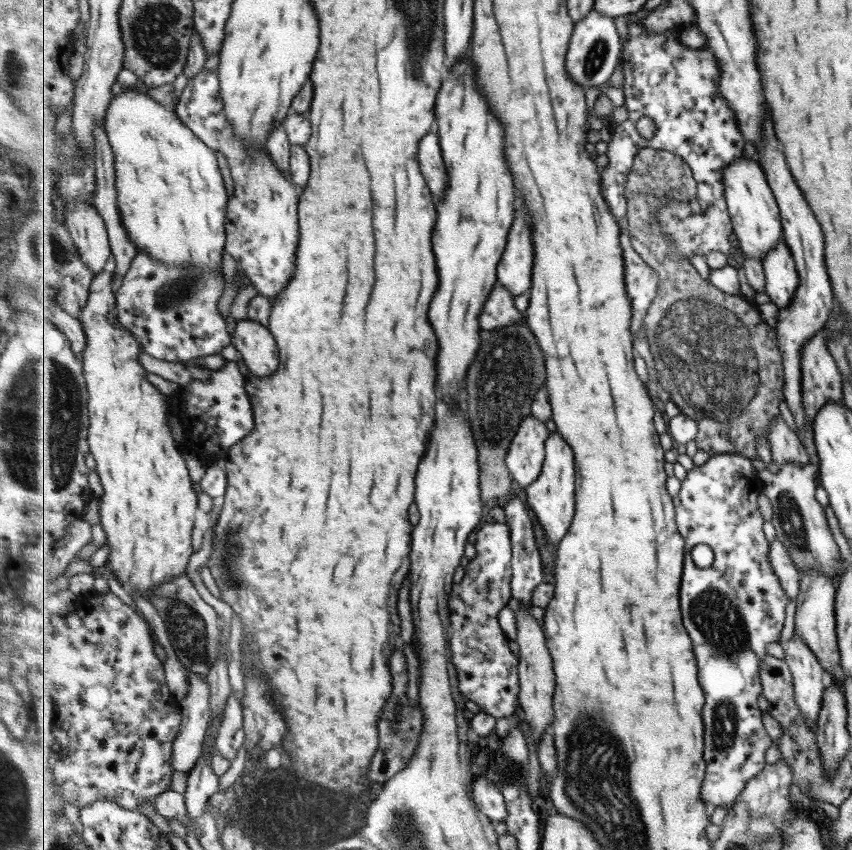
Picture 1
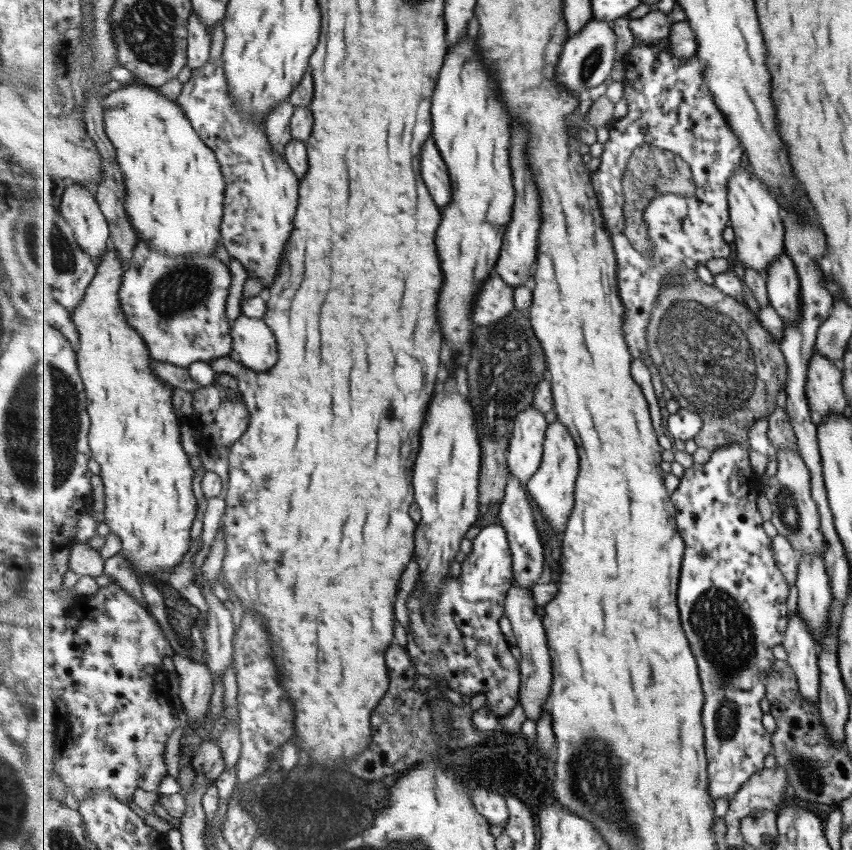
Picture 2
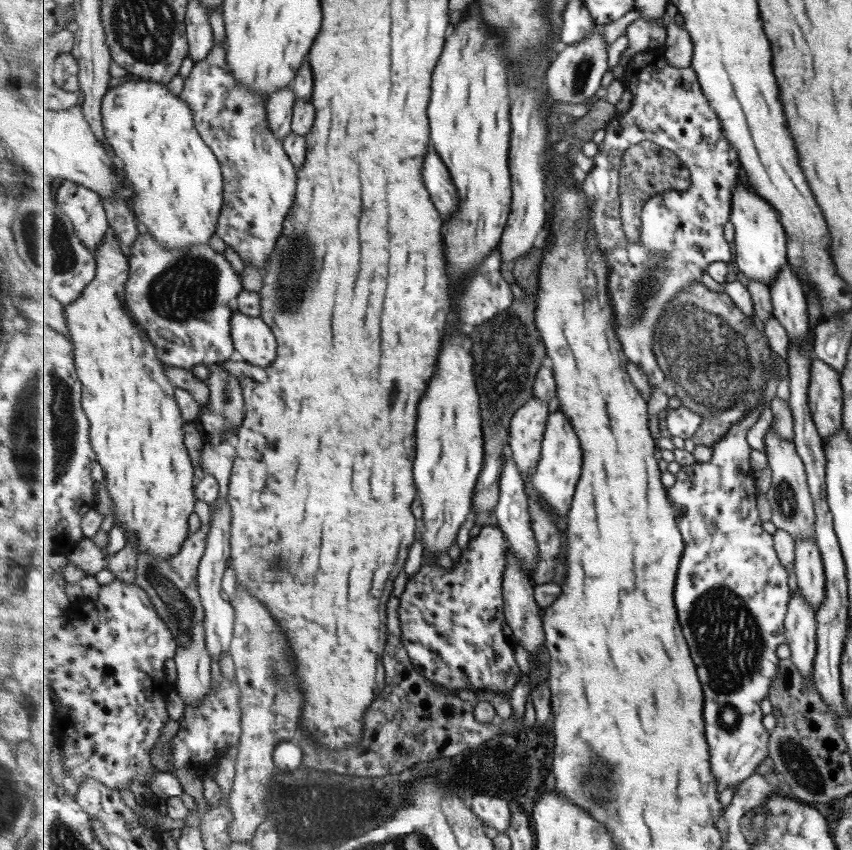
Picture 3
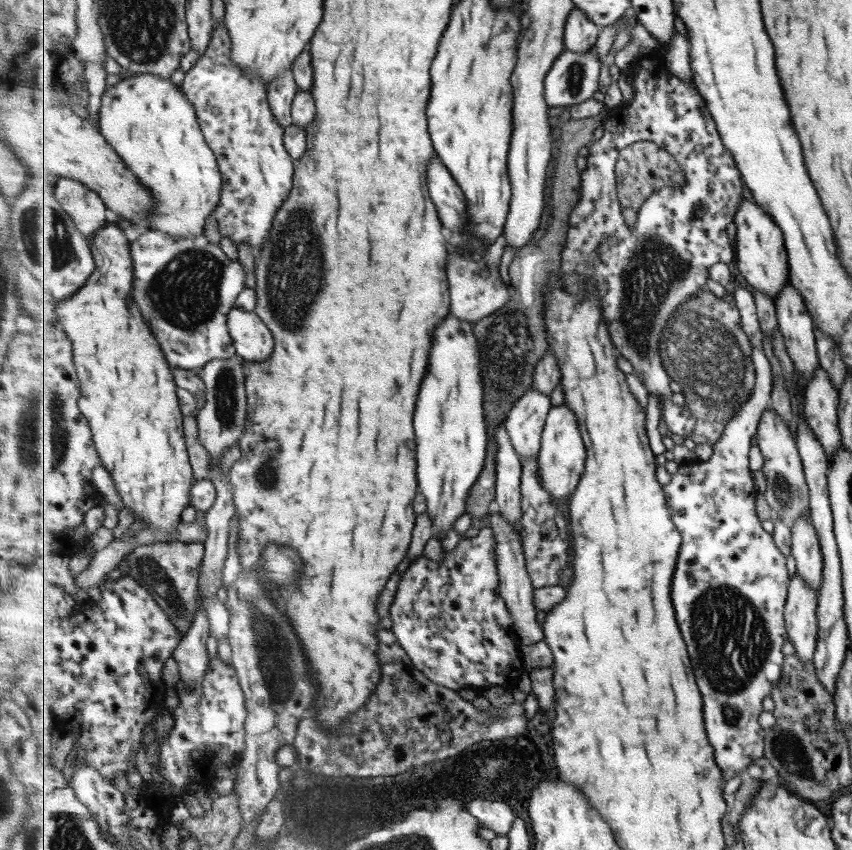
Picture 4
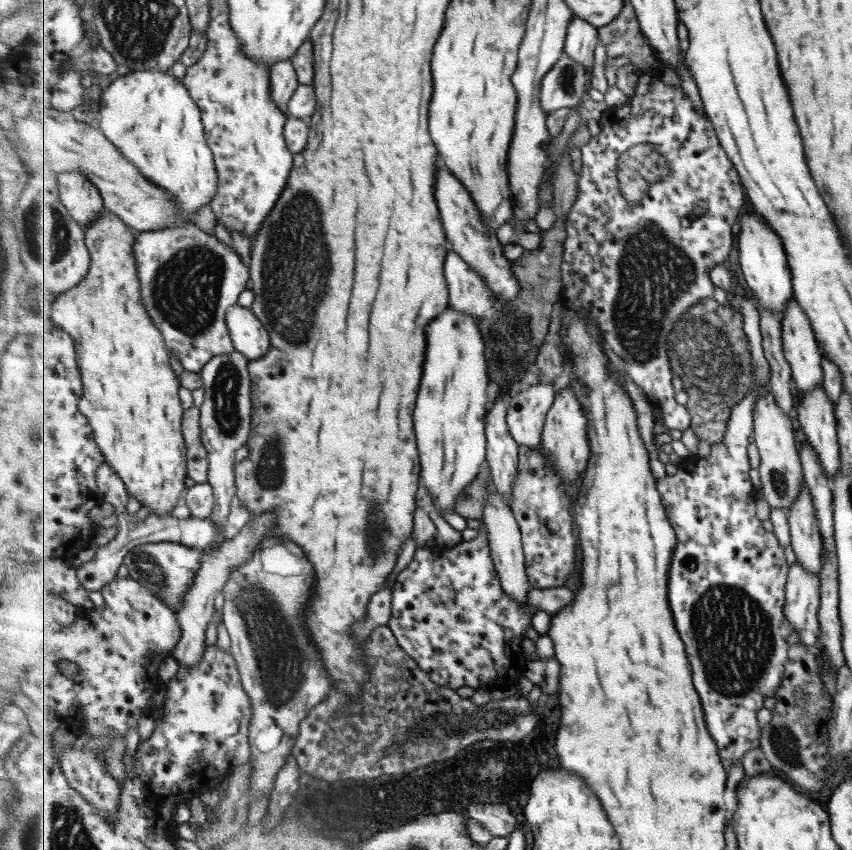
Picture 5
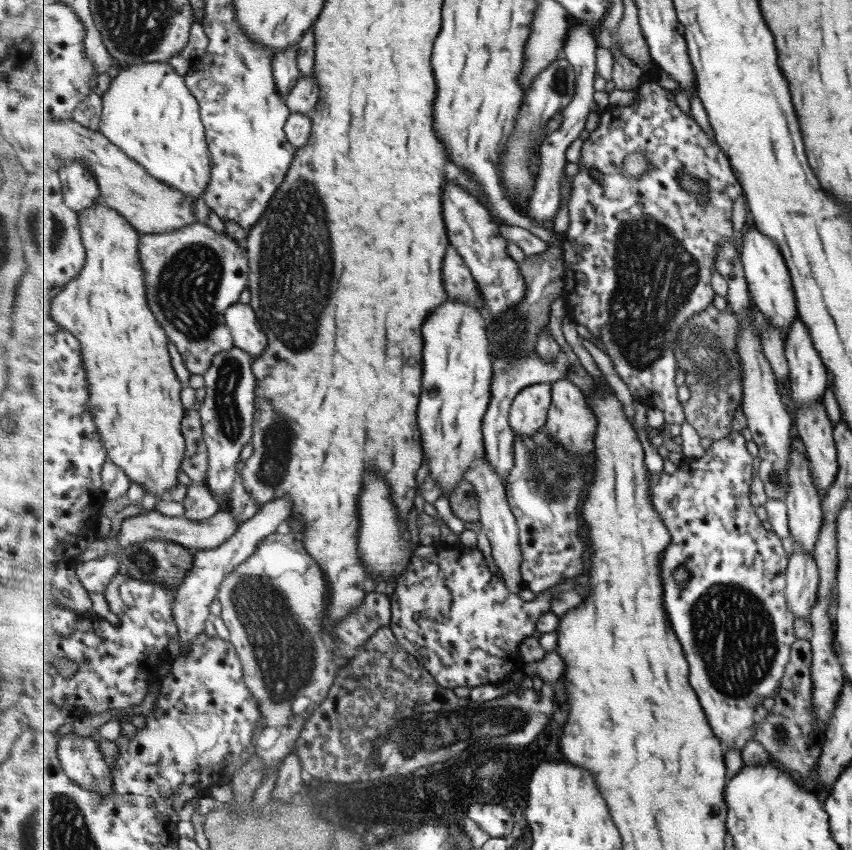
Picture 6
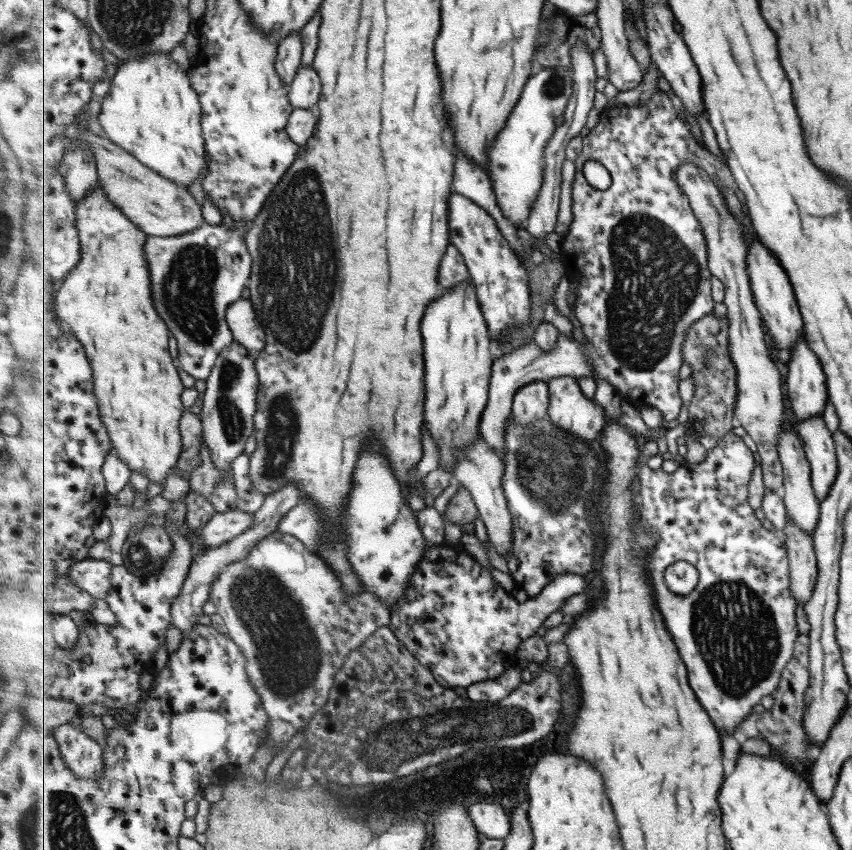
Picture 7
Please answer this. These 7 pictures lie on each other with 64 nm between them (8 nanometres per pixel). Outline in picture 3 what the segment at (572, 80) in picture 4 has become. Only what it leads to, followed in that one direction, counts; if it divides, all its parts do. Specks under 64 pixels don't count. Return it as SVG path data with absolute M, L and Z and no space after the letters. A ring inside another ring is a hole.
M597 25L593 32L578 43L562 45L553 58L553 62L546 72L546 88L550 97L557 103L572 102L579 104L591 98L599 88L609 72L609 44L605 40L605 28Z

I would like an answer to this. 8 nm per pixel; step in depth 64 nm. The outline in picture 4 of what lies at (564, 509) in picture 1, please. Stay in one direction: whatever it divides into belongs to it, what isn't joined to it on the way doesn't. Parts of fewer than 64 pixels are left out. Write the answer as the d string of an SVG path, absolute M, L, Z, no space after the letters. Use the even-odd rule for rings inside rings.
M563 404L553 406L542 436L542 447L538 460L540 475L543 476L544 488L552 492L556 501L567 507L580 484L581 477L586 469L588 447L581 433L581 422L571 405Z

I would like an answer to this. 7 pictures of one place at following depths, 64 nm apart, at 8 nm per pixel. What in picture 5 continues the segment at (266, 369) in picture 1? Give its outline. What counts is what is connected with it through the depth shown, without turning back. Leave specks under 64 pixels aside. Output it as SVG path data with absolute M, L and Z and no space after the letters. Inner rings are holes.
M238 304L228 311L226 320L236 350L251 361L264 359L272 347L272 337L253 310Z

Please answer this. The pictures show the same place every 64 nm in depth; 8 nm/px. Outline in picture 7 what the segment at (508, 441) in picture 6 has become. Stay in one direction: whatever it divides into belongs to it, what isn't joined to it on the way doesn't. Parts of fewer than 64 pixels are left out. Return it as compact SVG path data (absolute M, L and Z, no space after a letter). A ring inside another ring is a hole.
M663 90L657 91L652 96L651 100L648 100L645 104L634 106L615 106L614 108L606 108L599 118L599 121L595 127L591 129L591 132L587 137L583 138L583 147L580 155L574 160L576 166L576 174L572 182L572 223L565 233L563 240L564 250L560 252L561 262L566 277L576 282L576 303L574 304L575 316L578 318L581 324L581 330L585 334L587 344L577 342L573 337L560 334L557 346L553 351L543 351L541 347L532 342L522 346L521 349L515 350L511 353L507 353L502 357L495 357L494 364L492 366L492 386L490 387L490 397L488 400L488 408L484 411L482 420L480 421L480 432L484 436L484 439L491 444L492 449L502 458L505 463L506 460L506 434L507 421L512 416L512 406L514 403L515 395L517 391L520 391L526 384L537 382L538 380L549 381L552 378L559 376L573 376L576 378L591 377L598 375L598 377L606 380L613 388L621 399L629 399L637 408L657 408L663 416L664 421L671 422L676 420L681 414L681 408L683 408L683 400L679 396L679 370L685 363L684 356L684 342L687 339L689 328L693 324L703 320L705 316L711 316L713 310L715 310L715 301L712 294L712 276L714 275L709 268L709 245L706 239L706 232L704 231L702 222L698 219L696 212L693 210L690 198L683 192L680 184L677 182L677 171L682 164L685 164L687 160L692 160L693 164L699 164L701 168L704 168L711 176L716 185L723 192L723 188L727 190L731 189L737 194L739 188L738 182L727 163L727 160L723 160L718 157L714 152L709 152L707 146L699 144L691 126L687 122L683 122L673 106L673 100L667 96ZM588 160L596 160L606 166L611 173L613 182L611 188L607 190L599 190L589 184L583 167Z

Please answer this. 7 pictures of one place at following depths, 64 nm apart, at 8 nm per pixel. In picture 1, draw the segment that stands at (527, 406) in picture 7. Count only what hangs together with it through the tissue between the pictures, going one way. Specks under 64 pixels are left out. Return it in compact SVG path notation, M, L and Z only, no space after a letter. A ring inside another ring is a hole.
M531 415L521 421L517 434L509 449L507 463L514 482L526 490L541 476L550 433L540 417Z

